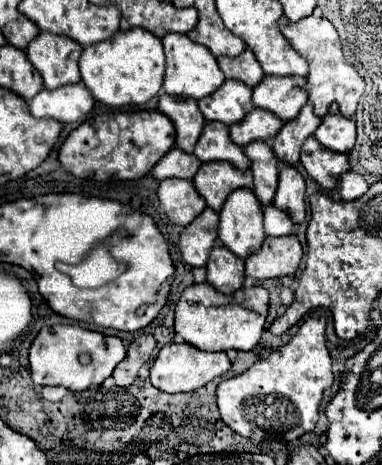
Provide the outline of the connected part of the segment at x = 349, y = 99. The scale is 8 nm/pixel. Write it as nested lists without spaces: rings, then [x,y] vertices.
[[[282,16],[280,30],[282,30],[284,38],[294,46],[294,50],[300,52],[306,58],[306,62],[310,64],[308,92],[310,92],[310,102],[314,106],[314,114],[322,118],[328,112],[328,106],[332,102],[336,102],[344,116],[352,116],[356,112],[356,104],[358,104],[366,84],[360,78],[360,74],[354,70],[354,66],[350,66],[346,62],[336,28],[326,18],[308,16],[304,20],[290,22],[286,16]]]

